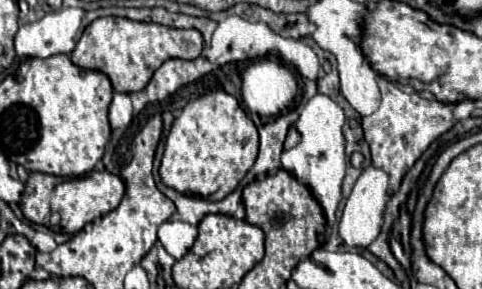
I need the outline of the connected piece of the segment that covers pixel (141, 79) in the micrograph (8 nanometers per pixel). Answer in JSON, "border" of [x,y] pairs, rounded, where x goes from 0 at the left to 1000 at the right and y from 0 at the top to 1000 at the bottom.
{"border":[[[224,55],[224,62],[203,62],[178,90],[145,201],[162,235],[203,242],[220,256],[241,318],[270,325],[295,311],[336,215],[353,201],[378,201],[378,208],[411,201],[419,180],[419,145],[423,138],[411,104],[369,104],[336,83]]]}

